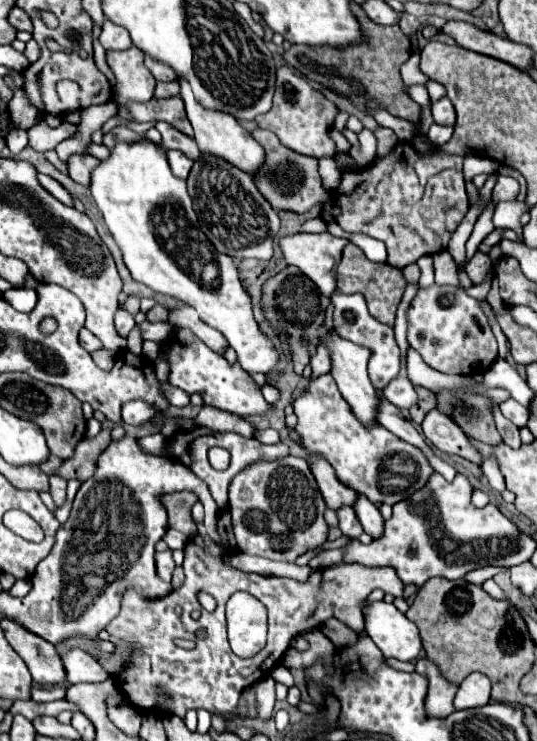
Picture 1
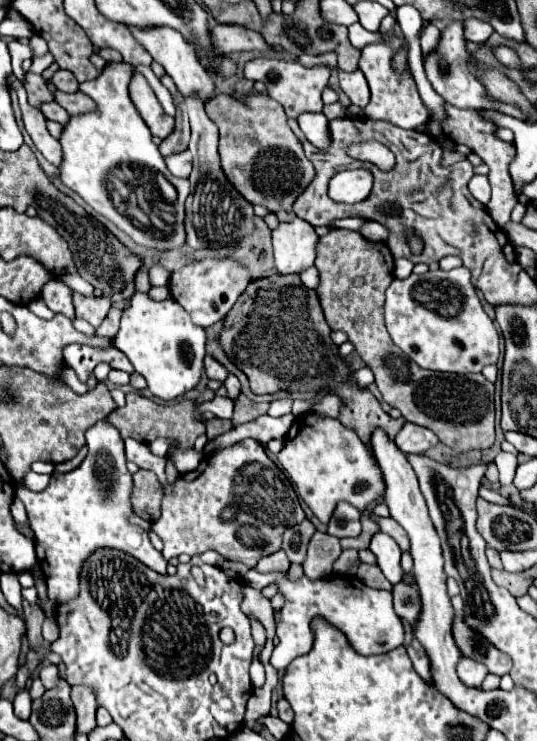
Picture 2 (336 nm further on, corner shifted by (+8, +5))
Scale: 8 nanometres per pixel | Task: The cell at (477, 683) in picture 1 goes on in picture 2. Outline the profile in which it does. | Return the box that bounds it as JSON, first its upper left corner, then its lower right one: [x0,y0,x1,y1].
[457,657,487,687]

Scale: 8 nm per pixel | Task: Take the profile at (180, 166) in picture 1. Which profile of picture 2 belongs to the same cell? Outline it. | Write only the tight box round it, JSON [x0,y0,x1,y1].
[165,151,191,177]

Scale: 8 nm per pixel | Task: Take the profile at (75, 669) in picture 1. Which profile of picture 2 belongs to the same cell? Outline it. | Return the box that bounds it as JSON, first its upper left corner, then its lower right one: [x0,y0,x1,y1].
[13,677,33,719]

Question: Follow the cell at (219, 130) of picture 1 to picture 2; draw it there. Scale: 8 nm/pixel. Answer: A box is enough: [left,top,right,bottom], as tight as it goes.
[127,25,213,101]

